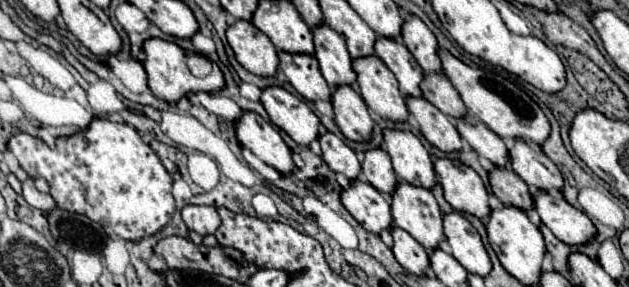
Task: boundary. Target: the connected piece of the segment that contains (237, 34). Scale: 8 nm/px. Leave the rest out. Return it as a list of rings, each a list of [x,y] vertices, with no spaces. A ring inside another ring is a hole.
[[[236,20],[228,26],[226,38],[236,60],[252,74],[272,76],[278,66],[278,52],[264,32],[258,32],[248,20]]]

